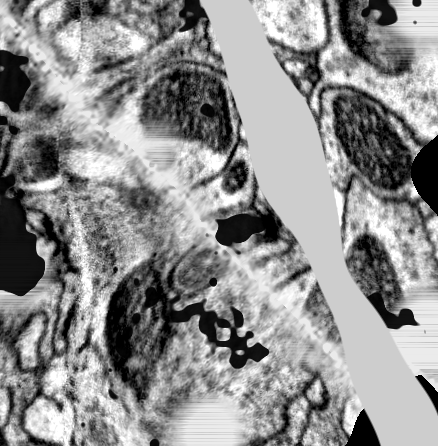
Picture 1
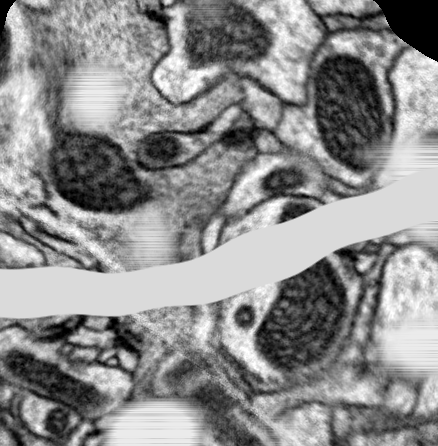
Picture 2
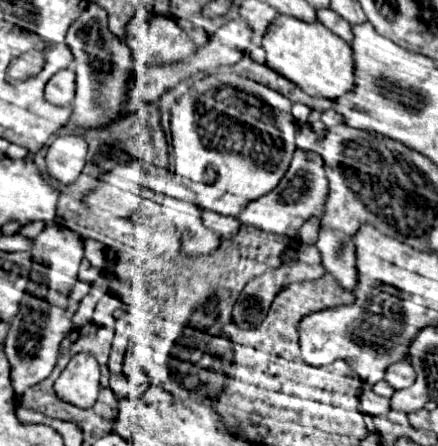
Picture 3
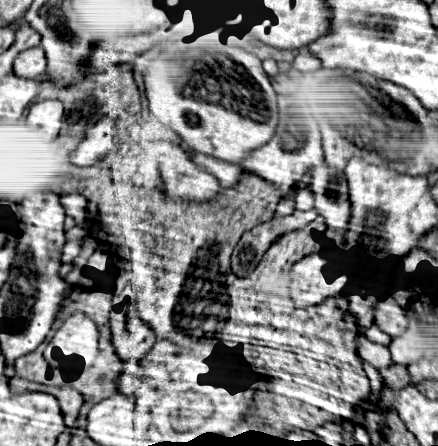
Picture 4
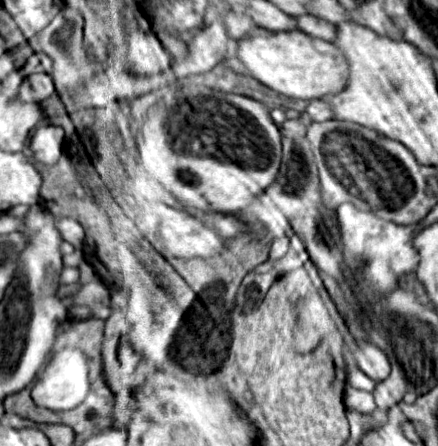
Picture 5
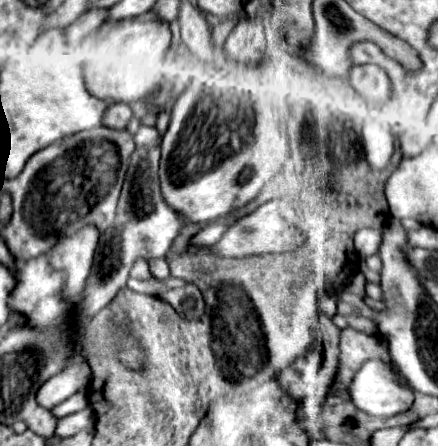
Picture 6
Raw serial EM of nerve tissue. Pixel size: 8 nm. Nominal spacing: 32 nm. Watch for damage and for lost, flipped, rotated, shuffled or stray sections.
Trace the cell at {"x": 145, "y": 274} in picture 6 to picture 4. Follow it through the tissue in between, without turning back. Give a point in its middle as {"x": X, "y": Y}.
{"x": 303, "y": 200}

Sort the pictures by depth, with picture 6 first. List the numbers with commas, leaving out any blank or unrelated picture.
6, 5, 4, 3, 2, 1

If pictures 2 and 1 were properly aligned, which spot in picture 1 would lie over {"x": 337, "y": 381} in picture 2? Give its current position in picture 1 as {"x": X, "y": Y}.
{"x": 177, "y": 52}

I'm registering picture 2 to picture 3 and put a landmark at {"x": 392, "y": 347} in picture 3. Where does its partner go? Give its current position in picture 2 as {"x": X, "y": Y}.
{"x": 209, "y": 10}

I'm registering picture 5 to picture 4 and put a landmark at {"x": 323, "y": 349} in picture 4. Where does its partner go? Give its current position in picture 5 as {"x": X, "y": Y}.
{"x": 312, "y": 402}

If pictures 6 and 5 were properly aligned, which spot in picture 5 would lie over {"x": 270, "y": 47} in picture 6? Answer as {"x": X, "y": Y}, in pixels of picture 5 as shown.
{"x": 123, "y": 63}

